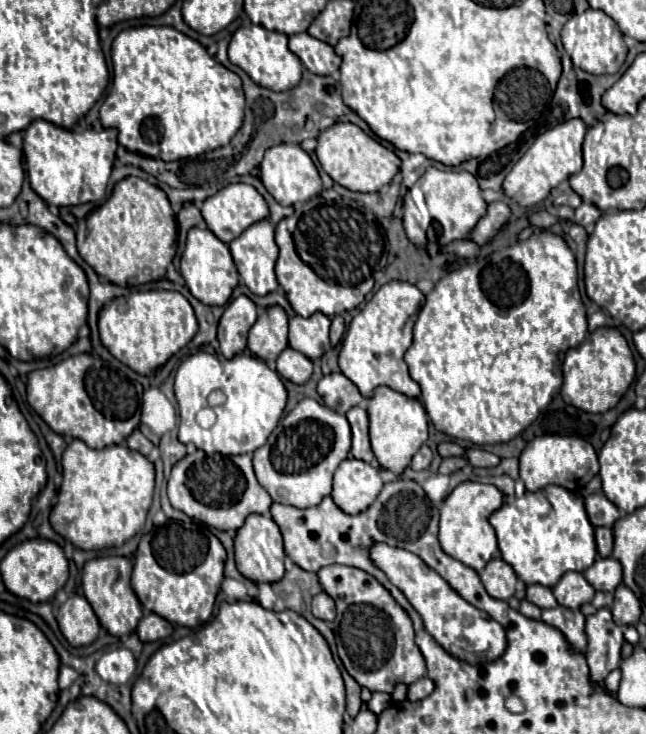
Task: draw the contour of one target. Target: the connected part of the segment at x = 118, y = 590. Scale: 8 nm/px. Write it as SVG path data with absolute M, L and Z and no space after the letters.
M97 557L97 559L91 559L85 563L83 575L81 575L85 597L91 603L91 607L95 605L95 609L93 609L95 615L99 617L101 625L111 635L117 635L117 637L133 633L143 615L143 607L129 585L131 569L133 569L133 565L127 557Z

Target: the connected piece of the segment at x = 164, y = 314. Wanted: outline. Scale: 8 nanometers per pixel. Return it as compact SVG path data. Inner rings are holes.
M135 291L127 297L115 297L99 311L101 343L121 363L141 375L151 375L157 367L185 347L197 333L197 319L189 301L177 291Z

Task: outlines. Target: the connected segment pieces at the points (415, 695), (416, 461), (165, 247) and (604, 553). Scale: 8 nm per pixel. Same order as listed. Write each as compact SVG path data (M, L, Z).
M423 677L423 679L415 681L413 685L409 685L409 701L425 699L427 695L431 695L433 689L435 689L435 683L429 677Z
M423 445L423 447L415 453L415 457L413 457L413 461L411 461L411 469L413 469L413 471L423 471L423 469L429 467L431 459L433 459L431 449L429 449L427 445Z
M139 177L119 181L111 197L81 219L77 229L79 255L115 285L143 285L165 275L177 251L177 223L167 195Z
M597 527L595 529L597 539L597 551L601 557L609 557L613 551L613 531L609 527Z

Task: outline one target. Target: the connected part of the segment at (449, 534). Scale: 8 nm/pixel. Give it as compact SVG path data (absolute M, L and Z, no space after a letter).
M477 481L459 483L443 501L441 521L439 521L439 543L447 555L465 563L467 567L481 571L487 561L497 553L495 529L489 523L493 511L503 505L503 493L495 485L485 485Z

